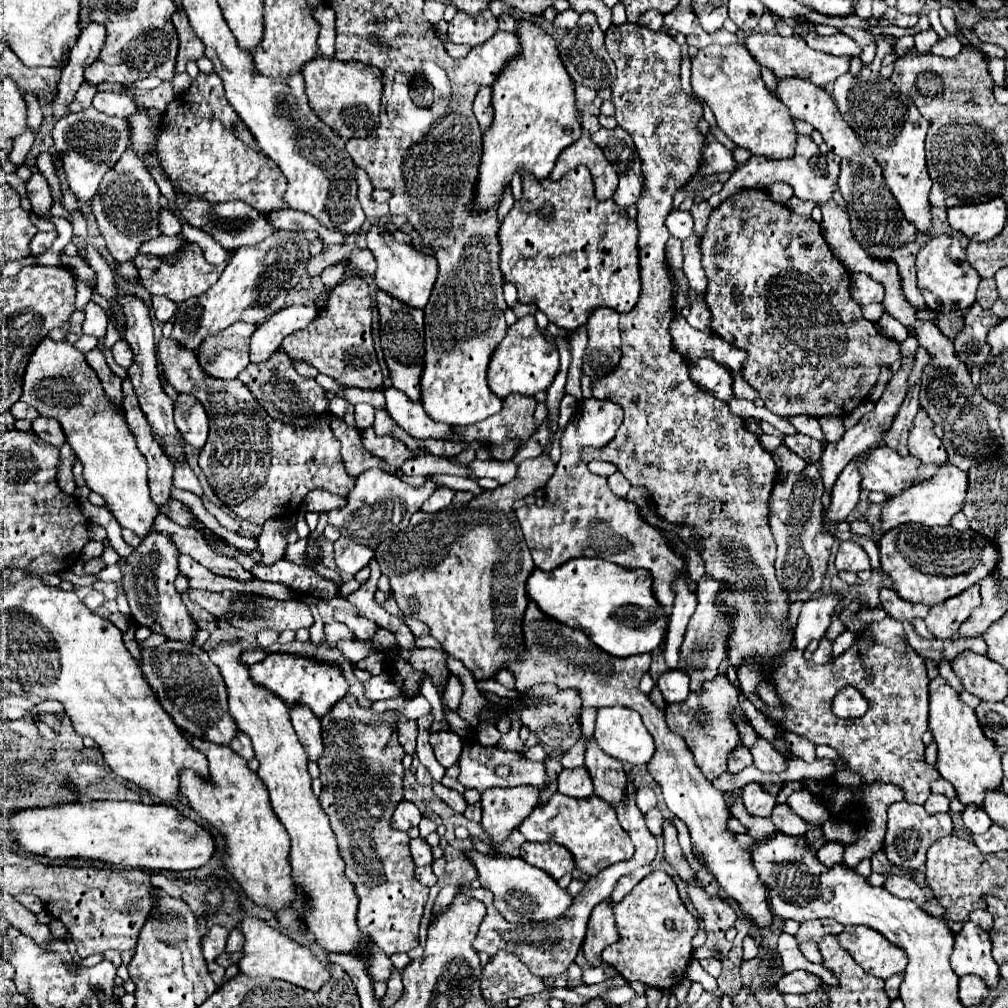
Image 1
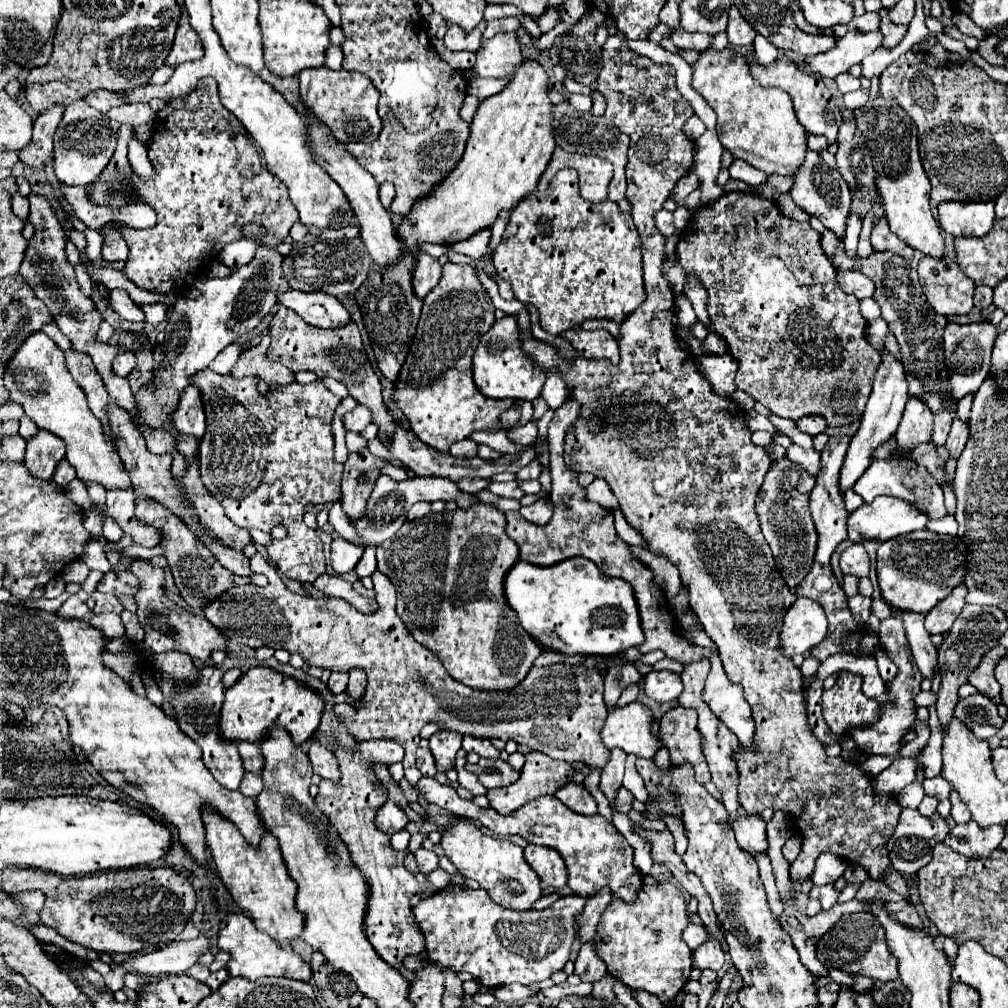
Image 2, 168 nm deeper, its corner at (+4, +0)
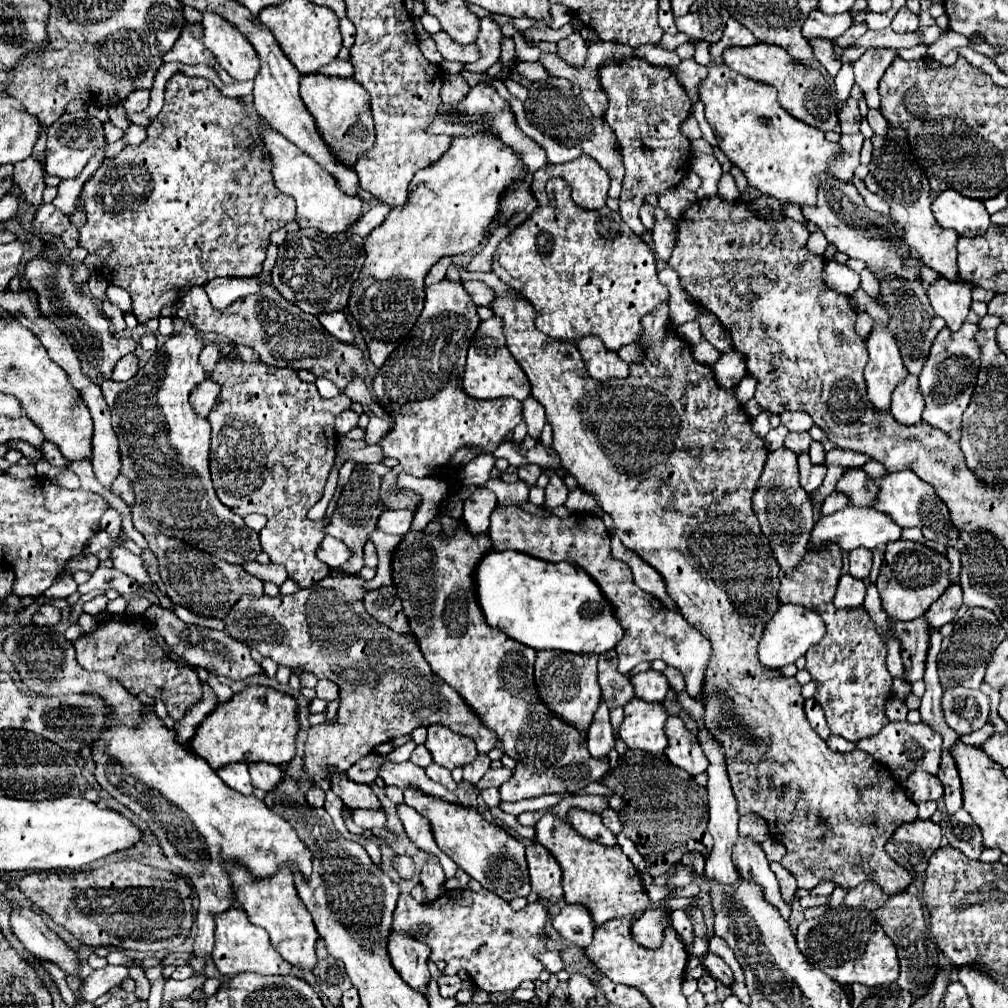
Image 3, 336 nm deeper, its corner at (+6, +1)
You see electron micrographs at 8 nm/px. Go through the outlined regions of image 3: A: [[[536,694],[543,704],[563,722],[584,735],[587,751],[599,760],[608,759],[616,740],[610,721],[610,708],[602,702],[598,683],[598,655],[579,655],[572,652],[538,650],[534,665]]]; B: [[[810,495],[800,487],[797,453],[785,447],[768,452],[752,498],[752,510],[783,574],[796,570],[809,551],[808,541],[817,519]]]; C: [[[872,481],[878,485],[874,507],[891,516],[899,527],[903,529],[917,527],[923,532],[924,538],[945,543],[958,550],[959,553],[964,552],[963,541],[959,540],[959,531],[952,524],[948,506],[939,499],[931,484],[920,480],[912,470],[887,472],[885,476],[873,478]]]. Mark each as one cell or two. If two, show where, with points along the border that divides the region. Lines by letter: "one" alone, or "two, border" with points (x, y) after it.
A: two, border (601, 700), (592, 718), (584, 735)
B: one
C: one

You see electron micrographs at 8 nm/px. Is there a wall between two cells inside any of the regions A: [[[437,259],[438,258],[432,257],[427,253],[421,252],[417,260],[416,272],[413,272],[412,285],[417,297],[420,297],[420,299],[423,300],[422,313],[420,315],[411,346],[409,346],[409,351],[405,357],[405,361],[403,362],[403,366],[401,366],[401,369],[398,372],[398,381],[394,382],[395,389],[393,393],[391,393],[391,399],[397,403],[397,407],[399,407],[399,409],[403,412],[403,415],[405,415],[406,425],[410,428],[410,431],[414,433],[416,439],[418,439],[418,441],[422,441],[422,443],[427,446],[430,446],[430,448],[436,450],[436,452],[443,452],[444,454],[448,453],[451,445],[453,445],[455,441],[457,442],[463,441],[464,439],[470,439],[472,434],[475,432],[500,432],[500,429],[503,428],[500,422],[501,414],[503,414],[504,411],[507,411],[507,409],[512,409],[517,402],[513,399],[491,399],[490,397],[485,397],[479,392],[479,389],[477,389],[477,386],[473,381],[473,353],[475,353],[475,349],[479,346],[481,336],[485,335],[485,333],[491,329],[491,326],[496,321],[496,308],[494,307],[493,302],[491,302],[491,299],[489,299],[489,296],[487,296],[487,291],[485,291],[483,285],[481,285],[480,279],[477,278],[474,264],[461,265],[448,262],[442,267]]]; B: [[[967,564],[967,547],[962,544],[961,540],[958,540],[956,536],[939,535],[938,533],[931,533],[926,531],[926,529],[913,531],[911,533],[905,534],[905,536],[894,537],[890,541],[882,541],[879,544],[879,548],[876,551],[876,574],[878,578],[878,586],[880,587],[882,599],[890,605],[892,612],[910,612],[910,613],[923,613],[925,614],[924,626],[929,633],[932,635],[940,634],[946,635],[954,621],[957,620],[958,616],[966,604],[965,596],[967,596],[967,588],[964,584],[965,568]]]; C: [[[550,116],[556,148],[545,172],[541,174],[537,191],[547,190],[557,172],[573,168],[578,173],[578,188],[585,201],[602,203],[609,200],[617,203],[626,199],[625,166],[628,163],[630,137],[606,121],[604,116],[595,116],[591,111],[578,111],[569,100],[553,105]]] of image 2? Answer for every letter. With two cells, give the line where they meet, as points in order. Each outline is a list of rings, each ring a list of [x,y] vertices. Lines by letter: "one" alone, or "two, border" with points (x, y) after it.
A: two, border (442, 267), (441, 275), (436, 285), (421, 299)
B: two, border (963, 583), (957, 584), (950, 593), (942, 600), (939, 600), (925, 614)
C: two, border (556, 148), (606, 159), (613, 167), (607, 187), (608, 199)

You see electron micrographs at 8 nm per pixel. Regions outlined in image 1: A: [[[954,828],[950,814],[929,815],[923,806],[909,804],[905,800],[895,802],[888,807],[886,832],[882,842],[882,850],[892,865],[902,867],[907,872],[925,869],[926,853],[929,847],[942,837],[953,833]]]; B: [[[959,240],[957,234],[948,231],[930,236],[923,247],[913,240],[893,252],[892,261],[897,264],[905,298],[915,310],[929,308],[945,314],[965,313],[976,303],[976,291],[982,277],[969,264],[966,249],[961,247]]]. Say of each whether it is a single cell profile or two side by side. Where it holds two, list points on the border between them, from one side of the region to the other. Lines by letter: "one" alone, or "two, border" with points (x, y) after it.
A: one
B: two, border (920, 247), (915, 255), (916, 287), (927, 308)

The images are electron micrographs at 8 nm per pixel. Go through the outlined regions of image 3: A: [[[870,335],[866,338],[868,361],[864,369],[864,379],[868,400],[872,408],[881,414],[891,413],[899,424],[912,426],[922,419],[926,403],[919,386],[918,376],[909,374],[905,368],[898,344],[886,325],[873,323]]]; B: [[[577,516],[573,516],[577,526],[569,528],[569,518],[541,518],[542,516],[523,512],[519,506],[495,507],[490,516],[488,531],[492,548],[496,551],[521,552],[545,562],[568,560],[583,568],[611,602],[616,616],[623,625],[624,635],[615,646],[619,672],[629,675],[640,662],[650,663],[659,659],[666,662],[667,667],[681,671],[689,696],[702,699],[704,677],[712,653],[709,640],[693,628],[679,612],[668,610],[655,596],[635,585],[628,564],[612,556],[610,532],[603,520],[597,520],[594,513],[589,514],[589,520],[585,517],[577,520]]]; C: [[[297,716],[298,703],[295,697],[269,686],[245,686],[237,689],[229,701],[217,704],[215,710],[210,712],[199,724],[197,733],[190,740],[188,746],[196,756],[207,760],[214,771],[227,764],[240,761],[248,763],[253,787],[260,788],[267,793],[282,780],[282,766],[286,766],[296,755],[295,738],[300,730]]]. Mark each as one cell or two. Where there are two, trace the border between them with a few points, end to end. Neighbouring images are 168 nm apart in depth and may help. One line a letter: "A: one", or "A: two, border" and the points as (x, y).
A: two, border (908, 373), (891, 393), (890, 412)
B: one
C: two, border (248, 763), (270, 762), (281, 767)

